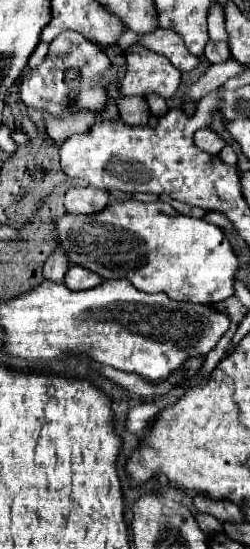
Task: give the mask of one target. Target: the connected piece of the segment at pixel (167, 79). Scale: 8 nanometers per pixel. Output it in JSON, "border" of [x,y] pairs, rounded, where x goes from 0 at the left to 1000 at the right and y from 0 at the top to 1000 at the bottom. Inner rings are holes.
{"border":[[[536,80],[504,91],[512,131],[488,146],[480,168],[496,175],[560,175],[560,171],[632,171],[648,179],[696,175],[724,151],[724,131],[688,120],[688,113],[624,98],[608,91]]]}

